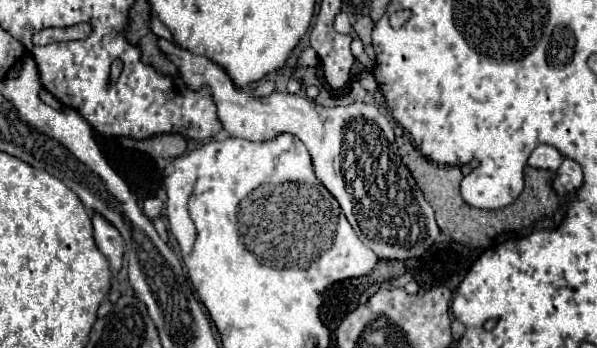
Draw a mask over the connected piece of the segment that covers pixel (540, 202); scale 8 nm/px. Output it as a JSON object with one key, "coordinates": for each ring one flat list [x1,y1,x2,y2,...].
{"coordinates":[[408,139,398,145,398,151,400,151,402,163,410,169,410,173,414,175,424,197,436,211,436,221,438,221,438,227,442,229,442,233,466,247,486,249,496,235,500,235,504,231,520,231,522,227,528,227,534,221,538,221,546,215,552,215,558,207,558,195,552,189,552,173,550,171,526,167,524,169,526,185,524,185,520,199,516,199,508,207,488,211,488,209,476,209,476,207,470,207,468,203,464,203,464,199,460,195,460,181,464,177,460,167,440,167,440,165,428,161]]}

